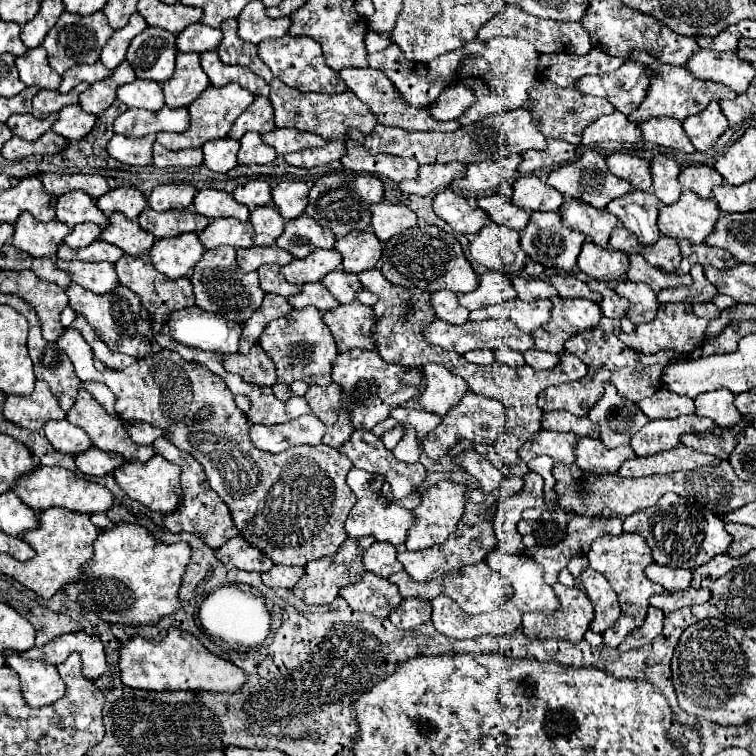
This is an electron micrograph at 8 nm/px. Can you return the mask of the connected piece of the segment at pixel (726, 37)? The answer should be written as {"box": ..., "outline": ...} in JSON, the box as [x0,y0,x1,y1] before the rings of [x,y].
{"box":[696,32,738,52],"outline":[[[722,32],[714,38],[706,38],[706,36],[698,36],[696,42],[700,42],[700,48],[706,50],[714,50],[714,52],[728,52],[728,50],[736,50],[738,44],[738,36],[732,36],[730,32]]]}

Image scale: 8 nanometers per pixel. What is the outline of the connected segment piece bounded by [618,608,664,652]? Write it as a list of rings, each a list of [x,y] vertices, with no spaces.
[[[650,608],[648,616],[646,616],[646,622],[640,628],[636,628],[632,634],[628,634],[628,638],[618,646],[618,650],[626,652],[626,650],[640,648],[640,646],[652,642],[662,632],[662,624],[664,624],[664,612],[656,610],[656,608]]]

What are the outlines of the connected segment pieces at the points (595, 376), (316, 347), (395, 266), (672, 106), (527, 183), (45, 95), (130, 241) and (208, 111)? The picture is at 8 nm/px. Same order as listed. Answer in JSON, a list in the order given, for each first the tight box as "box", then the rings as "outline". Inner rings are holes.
[{"box":[538,328,682,416],"outline":[[[588,328],[572,338],[566,340],[564,350],[576,354],[578,358],[582,358],[582,362],[588,366],[588,374],[584,378],[580,378],[578,382],[570,382],[570,384],[560,384],[560,386],[550,386],[544,392],[540,392],[538,396],[538,406],[544,412],[552,412],[552,410],[568,410],[576,416],[588,416],[588,410],[592,410],[592,406],[604,396],[604,384],[610,382],[616,386],[618,394],[630,402],[638,402],[646,396],[652,396],[656,390],[660,390],[660,372],[662,368],[668,364],[668,360],[678,358],[682,354],[674,352],[674,350],[666,350],[666,352],[658,352],[652,356],[646,354],[638,354],[636,350],[624,346],[624,342],[618,340],[618,336],[604,332],[602,328]]]},{"box":[260,306,336,386],"outline":[[[314,306],[304,310],[292,310],[288,316],[270,322],[270,326],[260,336],[260,346],[276,364],[276,374],[280,384],[292,384],[294,380],[304,380],[306,384],[328,386],[330,380],[330,366],[336,358],[336,342],[322,320],[322,312]]]},{"box":[380,226,478,294],"outline":[[[414,226],[408,228],[404,234],[394,236],[392,240],[388,240],[388,244],[384,244],[380,264],[380,272],[386,280],[408,288],[420,288],[426,292],[436,292],[444,288],[456,294],[464,294],[476,290],[478,286],[478,276],[466,260],[460,242],[438,226]]]},{"box":[628,52,738,122],"outline":[[[632,52],[630,56],[632,60],[638,60],[638,62],[644,62],[648,64],[652,70],[658,72],[658,76],[654,76],[650,80],[650,88],[648,88],[648,94],[644,98],[644,102],[640,104],[640,110],[634,110],[628,118],[632,122],[646,122],[648,118],[656,118],[656,116],[670,116],[670,118],[676,118],[676,120],[684,120],[696,112],[702,112],[708,102],[712,100],[732,100],[736,98],[738,94],[734,90],[730,90],[728,86],[720,84],[720,82],[712,82],[712,80],[698,80],[694,78],[684,66],[670,66],[670,64],[658,64],[650,54],[646,52]]]},{"box":[512,176,564,212],"outline":[[[522,176],[514,184],[512,202],[526,212],[536,212],[536,210],[558,210],[564,198],[558,190],[550,188],[538,176]]]},{"box":[32,84,90,118],"outline":[[[80,84],[76,88],[72,88],[68,94],[60,94],[58,90],[40,90],[34,100],[32,100],[32,116],[34,118],[46,118],[52,112],[62,110],[64,106],[70,104],[78,104],[78,96],[88,88],[90,84]]]},{"box":[98,212,156,256],"outline":[[[114,212],[110,216],[110,226],[106,230],[102,230],[102,234],[98,238],[122,248],[130,256],[148,252],[156,240],[152,234],[142,230],[138,222],[124,218],[124,214],[120,214],[120,212]]]},{"box":[156,84,254,150],"outline":[[[228,84],[228,86],[222,86],[222,88],[208,86],[188,106],[190,118],[192,118],[192,124],[190,124],[188,132],[180,132],[180,134],[160,132],[160,134],[156,134],[156,142],[164,144],[168,150],[182,150],[182,148],[198,148],[198,146],[202,146],[204,142],[208,142],[212,138],[224,138],[224,136],[228,136],[228,132],[230,132],[232,124],[236,122],[236,118],[252,104],[252,98],[254,98],[254,94],[250,90],[244,90],[238,84]]]}]

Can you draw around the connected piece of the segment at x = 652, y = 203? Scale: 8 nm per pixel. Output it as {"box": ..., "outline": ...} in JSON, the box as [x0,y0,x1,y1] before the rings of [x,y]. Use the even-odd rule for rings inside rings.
{"box":[606,190,660,246],"outline":[[[632,190],[620,198],[614,198],[606,210],[614,214],[624,228],[638,236],[638,242],[648,246],[660,238],[660,230],[656,226],[660,200],[652,192]]]}

